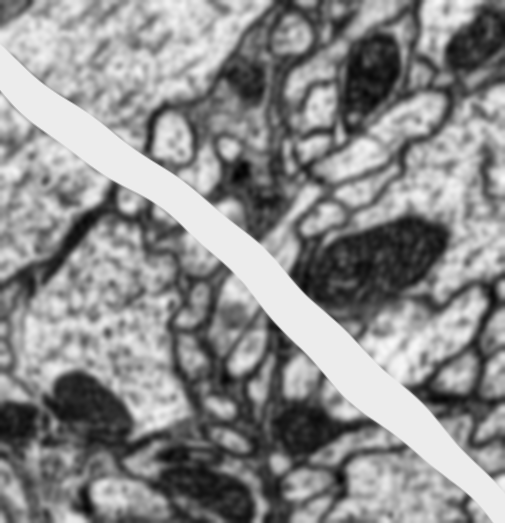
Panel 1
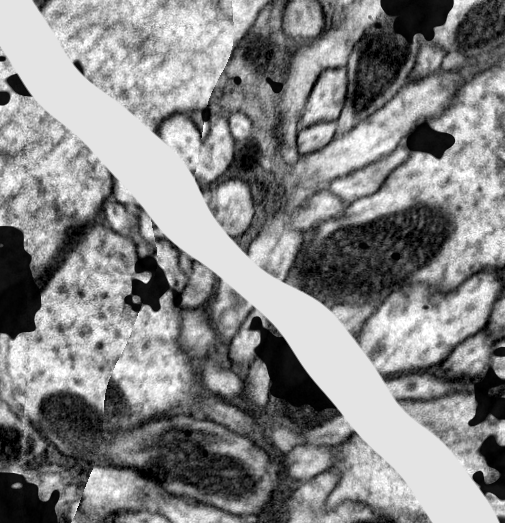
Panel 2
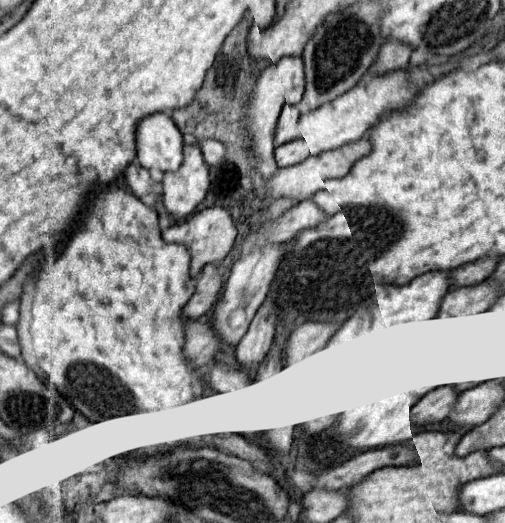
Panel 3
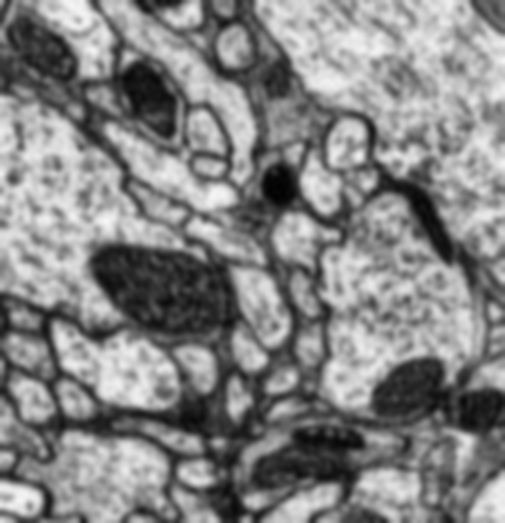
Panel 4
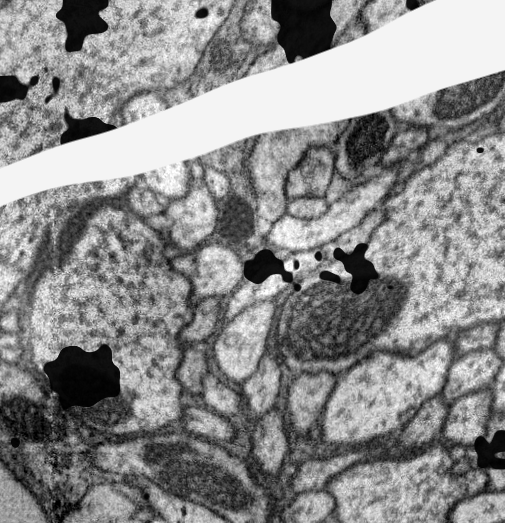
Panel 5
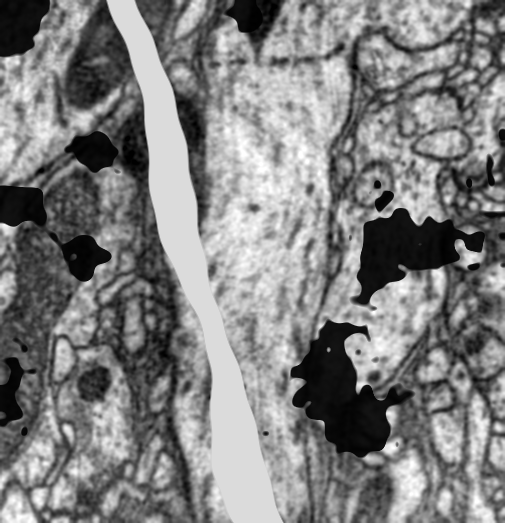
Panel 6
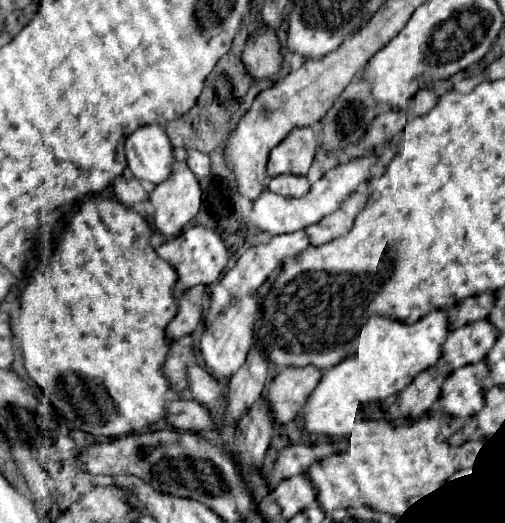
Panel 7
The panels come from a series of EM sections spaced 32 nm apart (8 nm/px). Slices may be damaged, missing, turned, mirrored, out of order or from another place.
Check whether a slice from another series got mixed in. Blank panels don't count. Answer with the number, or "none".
6

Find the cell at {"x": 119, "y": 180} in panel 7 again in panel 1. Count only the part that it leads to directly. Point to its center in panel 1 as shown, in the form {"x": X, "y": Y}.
{"x": 129, "y": 200}

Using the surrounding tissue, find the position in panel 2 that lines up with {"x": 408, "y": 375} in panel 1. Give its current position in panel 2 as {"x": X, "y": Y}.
{"x": 424, "y": 355}

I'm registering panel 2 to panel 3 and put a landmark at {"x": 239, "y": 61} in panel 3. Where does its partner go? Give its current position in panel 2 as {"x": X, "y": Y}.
{"x": 273, "y": 35}

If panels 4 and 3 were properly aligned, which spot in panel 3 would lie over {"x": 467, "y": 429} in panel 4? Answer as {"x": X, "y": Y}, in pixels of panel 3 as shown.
{"x": 38, "y": 428}

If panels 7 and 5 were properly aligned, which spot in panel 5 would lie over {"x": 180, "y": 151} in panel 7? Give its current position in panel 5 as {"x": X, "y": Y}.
{"x": 195, "y": 166}

